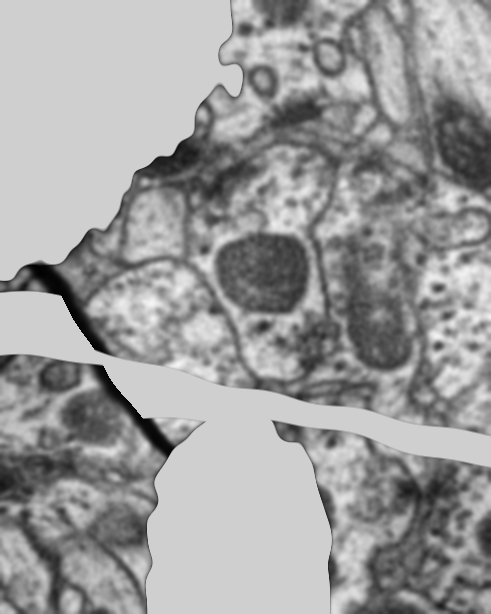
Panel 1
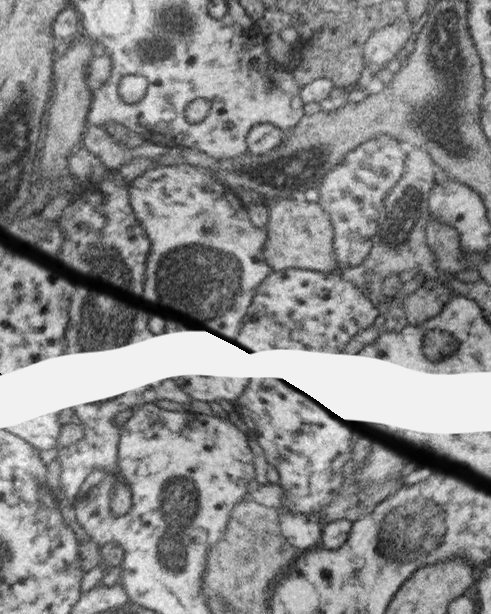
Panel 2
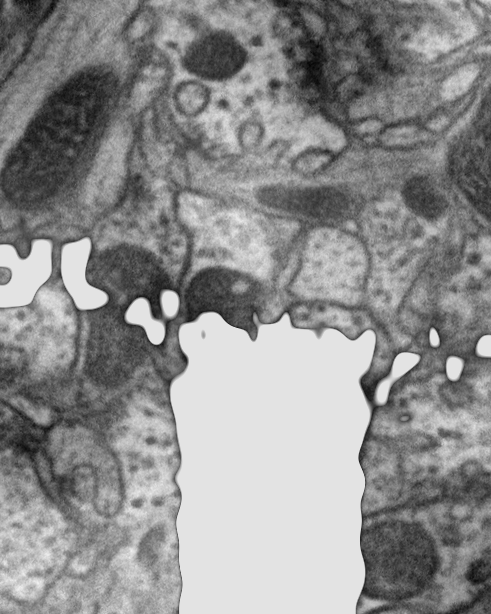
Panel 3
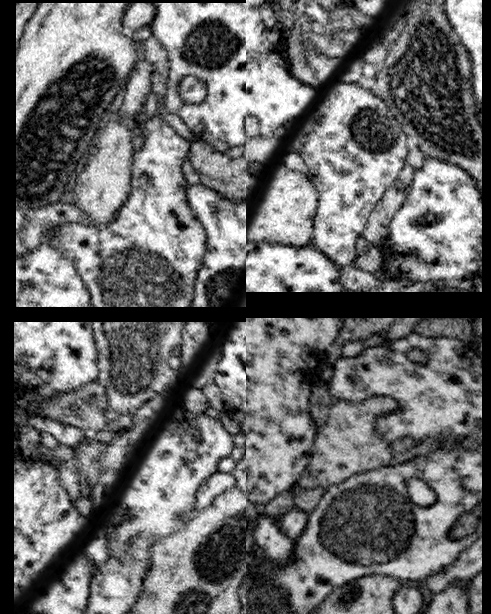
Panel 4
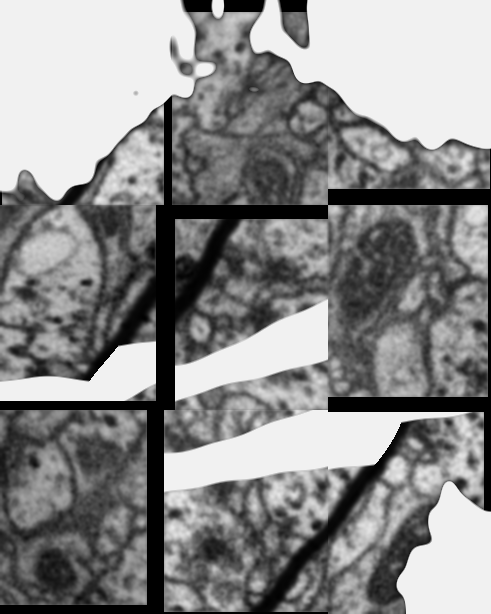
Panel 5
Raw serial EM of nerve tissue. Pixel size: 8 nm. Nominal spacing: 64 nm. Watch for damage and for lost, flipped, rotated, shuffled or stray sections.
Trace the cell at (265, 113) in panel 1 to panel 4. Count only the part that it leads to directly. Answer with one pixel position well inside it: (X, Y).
(219, 20)

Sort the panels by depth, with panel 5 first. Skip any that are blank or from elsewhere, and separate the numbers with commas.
5, 4, 3, 2, 1

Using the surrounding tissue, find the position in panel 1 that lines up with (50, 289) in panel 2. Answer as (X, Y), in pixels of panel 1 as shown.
(440, 297)

